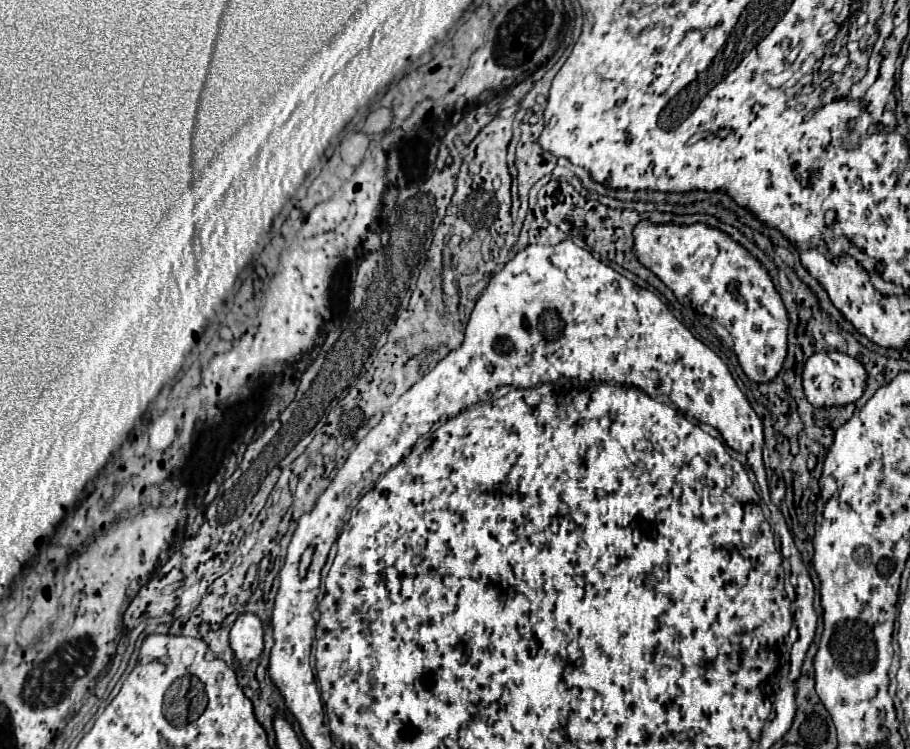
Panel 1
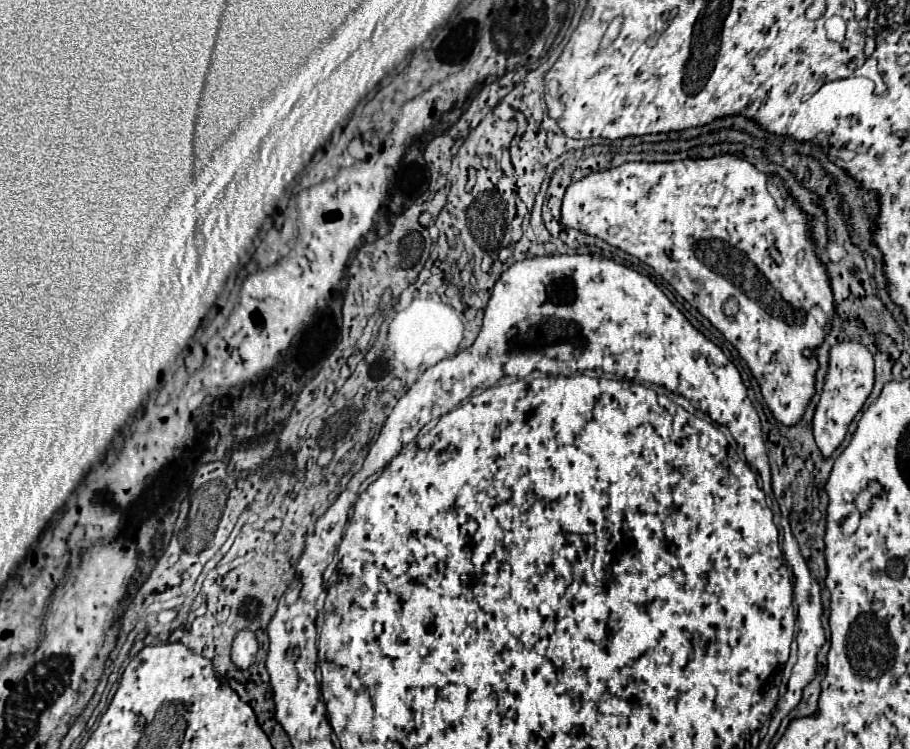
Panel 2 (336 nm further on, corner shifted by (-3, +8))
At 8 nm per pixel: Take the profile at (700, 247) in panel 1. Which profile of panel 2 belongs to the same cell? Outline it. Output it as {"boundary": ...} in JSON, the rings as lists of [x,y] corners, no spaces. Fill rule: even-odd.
{"boundary":[[[723,155],[723,157],[713,157],[713,159],[697,159],[697,161],[677,161],[677,163],[625,163],[621,167],[615,167],[615,169],[607,169],[607,171],[597,171],[597,173],[591,173],[587,177],[583,177],[581,181],[573,183],[567,193],[565,193],[565,199],[563,199],[563,209],[561,209],[561,215],[563,215],[563,223],[567,227],[573,227],[573,229],[579,229],[587,235],[595,235],[603,241],[607,241],[609,245],[629,253],[629,255],[635,255],[639,261],[647,263],[649,267],[653,267],[671,287],[675,287],[675,291],[693,307],[699,309],[701,315],[705,315],[713,327],[717,327],[723,337],[735,345],[735,349],[739,351],[741,359],[749,365],[753,377],[757,379],[759,387],[761,387],[761,395],[765,399],[765,403],[769,405],[773,417],[777,421],[781,421],[783,425],[795,425],[809,399],[813,397],[815,393],[815,371],[817,371],[817,361],[813,355],[805,355],[805,351],[813,351],[815,347],[819,347],[823,343],[823,337],[827,335],[829,331],[829,319],[833,319],[835,315],[835,303],[833,303],[833,295],[831,295],[831,287],[829,287],[829,279],[827,279],[827,271],[825,271],[825,265],[819,263],[819,259],[815,257],[815,251],[813,251],[813,245],[809,241],[809,233],[807,233],[807,215],[801,213],[795,203],[779,203],[771,193],[769,193],[769,187],[767,187],[767,181],[769,177],[759,173],[753,165],[749,165],[747,161],[739,161],[735,155]],[[771,249],[777,249],[781,253],[781,263],[777,263],[773,257],[771,257]],[[729,297],[735,297],[737,303],[739,303],[739,311],[735,315],[725,315],[723,313],[723,303],[729,299]]]}

